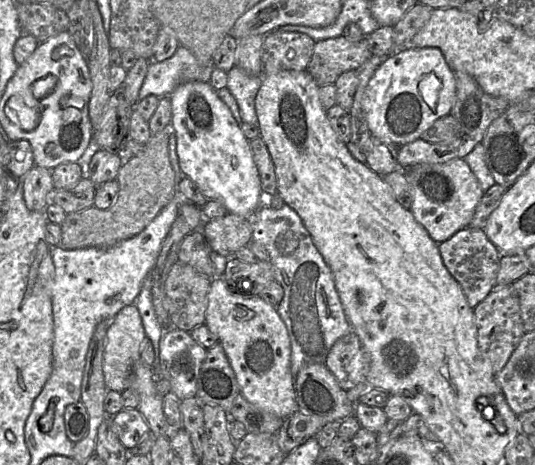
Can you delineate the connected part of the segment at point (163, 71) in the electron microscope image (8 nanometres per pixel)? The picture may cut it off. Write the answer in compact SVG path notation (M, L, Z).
M179 46L170 58L161 62L150 61L145 80L139 91L139 99L144 99L151 94L159 98L169 96L180 84L191 81L209 82L213 68L215 68L214 65L200 65L188 48Z

